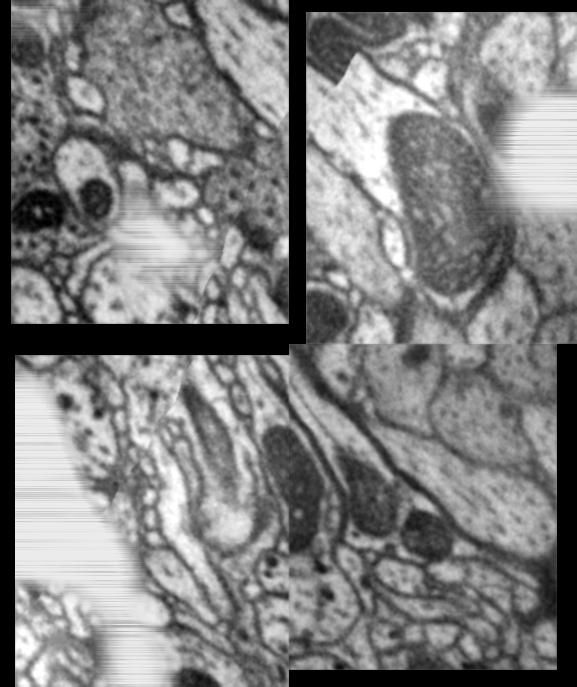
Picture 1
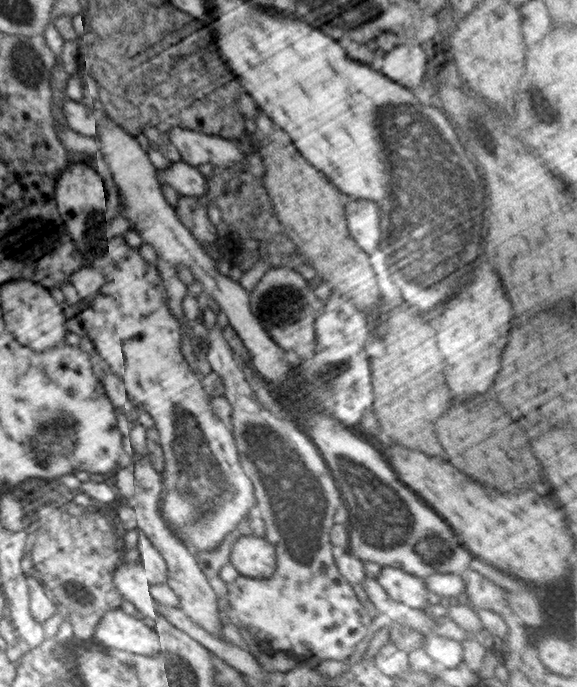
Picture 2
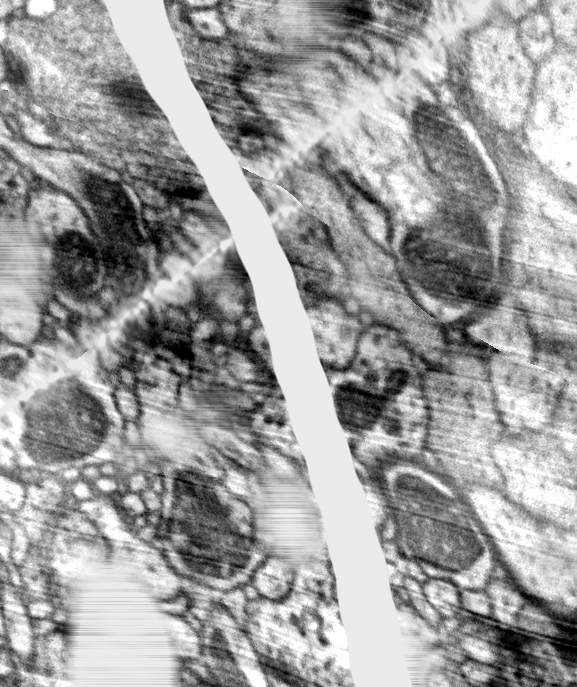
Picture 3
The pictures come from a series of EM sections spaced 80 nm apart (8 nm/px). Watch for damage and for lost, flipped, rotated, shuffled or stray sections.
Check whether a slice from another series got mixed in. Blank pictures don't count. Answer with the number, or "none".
none

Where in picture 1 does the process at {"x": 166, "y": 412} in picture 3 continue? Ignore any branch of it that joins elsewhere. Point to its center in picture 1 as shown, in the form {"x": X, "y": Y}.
{"x": 131, "y": 307}

